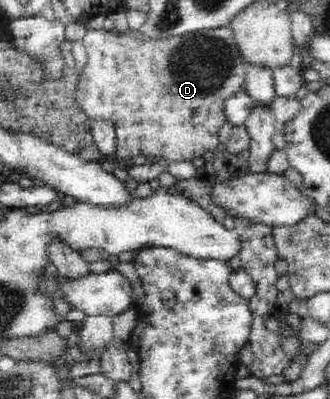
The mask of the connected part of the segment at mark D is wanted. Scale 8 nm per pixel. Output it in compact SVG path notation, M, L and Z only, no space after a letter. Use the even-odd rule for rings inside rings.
M230 26L188 32L164 40L140 39L138 30L118 35L116 31L88 29L82 39L87 62L78 80L76 99L94 120L112 119L116 125L116 156L158 156L167 162L191 162L216 151L218 132L226 121L226 100L243 89L245 60Z

